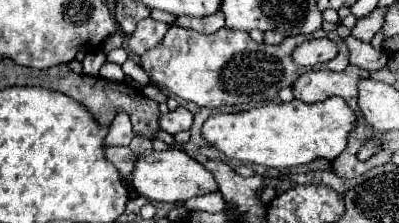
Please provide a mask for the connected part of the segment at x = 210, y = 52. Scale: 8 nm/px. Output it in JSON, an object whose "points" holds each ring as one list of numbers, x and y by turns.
{"points":[[171,26,159,46,141,56,141,66,153,84,197,106,219,108,243,102,267,102,275,100,281,88,291,86,305,72,305,68,299,68,291,60,293,48,305,40,309,40,307,34,297,34,287,36,279,46,269,46,253,42,251,36,241,30,221,28,213,34,203,34]]}

